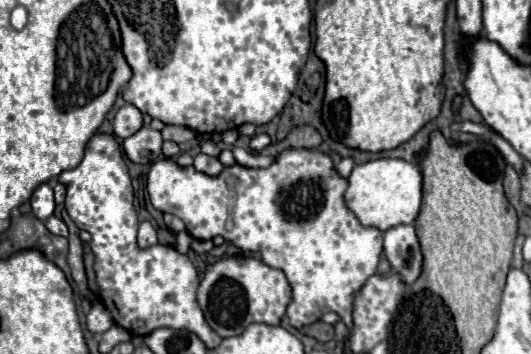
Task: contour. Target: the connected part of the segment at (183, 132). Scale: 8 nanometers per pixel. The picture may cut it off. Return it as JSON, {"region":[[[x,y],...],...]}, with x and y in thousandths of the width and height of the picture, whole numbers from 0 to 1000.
{"region":[[[313,353],[305,364],[305,387],[316,393],[316,398],[328,398],[328,404],[347,404],[347,398],[358,398],[369,387],[369,376],[354,359],[335,359],[335,353]]]}

